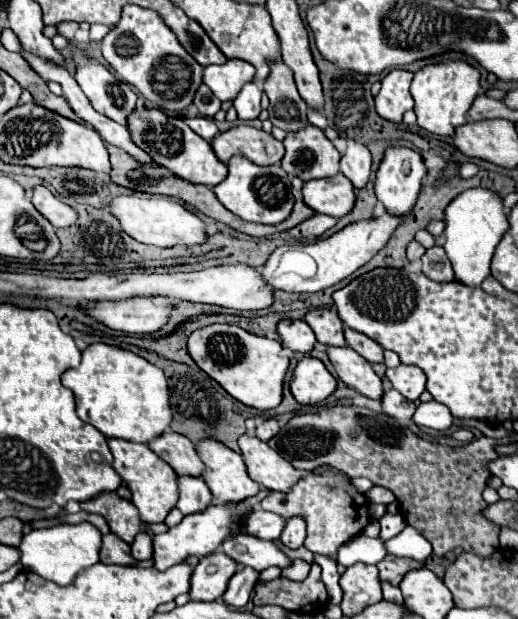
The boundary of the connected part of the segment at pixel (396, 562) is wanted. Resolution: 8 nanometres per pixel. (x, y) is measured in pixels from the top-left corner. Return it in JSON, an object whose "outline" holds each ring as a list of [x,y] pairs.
{"outline":[[[386,555],[380,563],[378,563],[378,571],[380,571],[380,579],[382,581],[390,581],[394,585],[400,585],[402,577],[412,571],[412,569],[420,569],[424,567],[424,563],[408,559],[408,557],[396,557],[396,555]]]}

